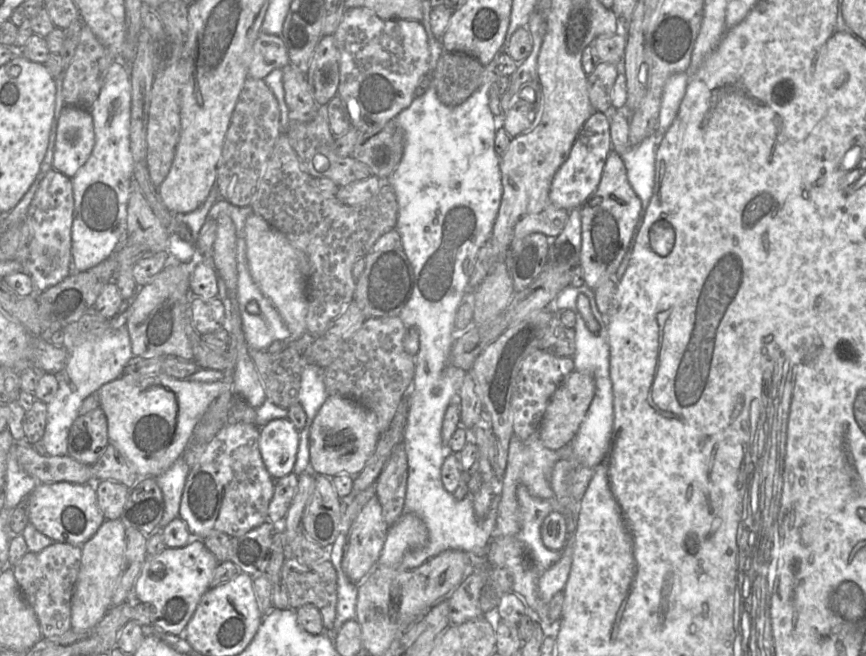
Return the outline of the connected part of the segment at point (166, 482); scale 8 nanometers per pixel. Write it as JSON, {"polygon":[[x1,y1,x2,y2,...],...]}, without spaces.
{"polygon":[[183,457,179,458,167,471,156,477,162,491,164,512,159,524,146,536,161,533,162,529,179,516,180,501,190,467]]}

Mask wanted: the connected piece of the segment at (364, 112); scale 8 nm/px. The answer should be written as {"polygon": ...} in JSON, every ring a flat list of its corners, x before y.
{"polygon":[[346,9,333,34,340,53,338,95,348,111,352,127,360,132,377,132,408,108,414,90,429,70,428,37,420,21,383,20,371,9]]}

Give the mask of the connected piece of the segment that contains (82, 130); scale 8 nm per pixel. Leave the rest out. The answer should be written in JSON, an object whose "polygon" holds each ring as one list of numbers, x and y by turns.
{"polygon":[[66,105,58,122,53,169,73,178,90,157,94,144,90,110]]}

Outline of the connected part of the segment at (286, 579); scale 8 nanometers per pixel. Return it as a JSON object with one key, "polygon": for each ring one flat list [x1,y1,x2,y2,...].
{"polygon":[[294,557,286,558,281,569,281,578,287,590,289,608,296,610,307,604,314,605,321,614,324,632,331,631,336,618,337,575,330,560,304,565]]}

